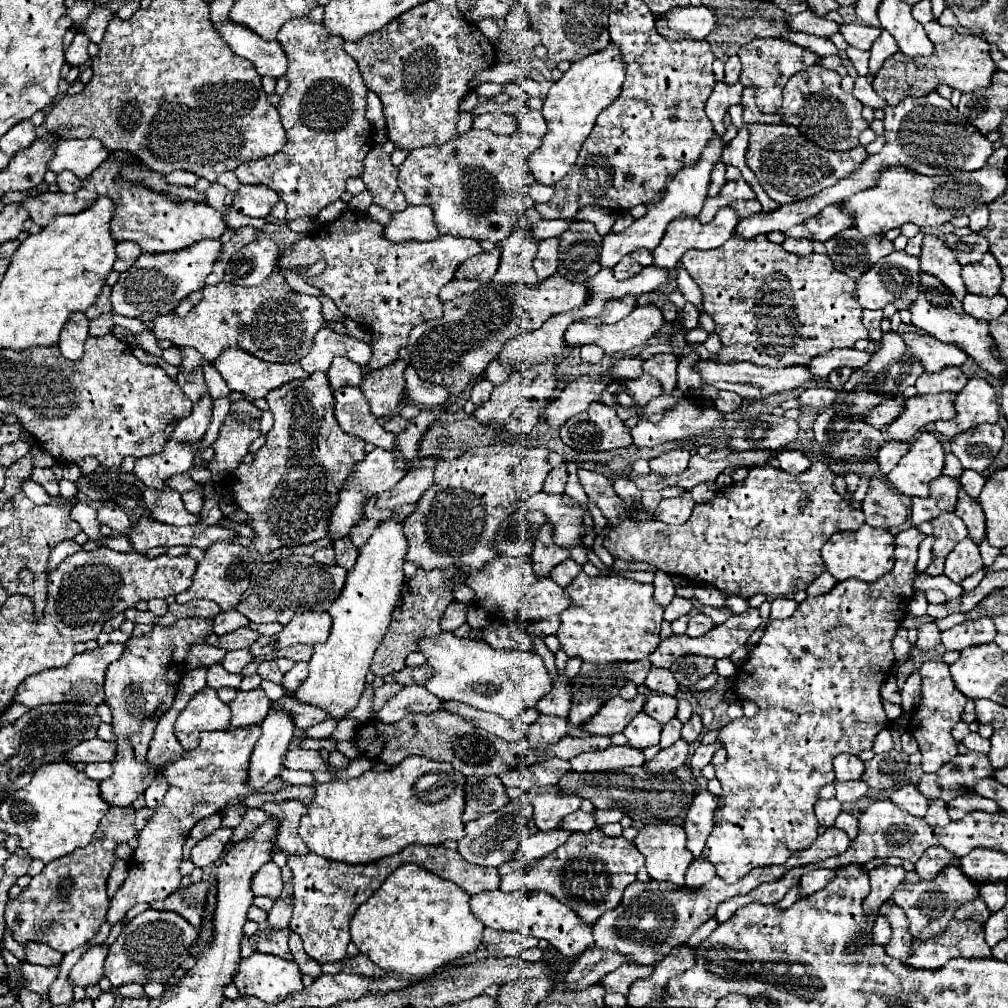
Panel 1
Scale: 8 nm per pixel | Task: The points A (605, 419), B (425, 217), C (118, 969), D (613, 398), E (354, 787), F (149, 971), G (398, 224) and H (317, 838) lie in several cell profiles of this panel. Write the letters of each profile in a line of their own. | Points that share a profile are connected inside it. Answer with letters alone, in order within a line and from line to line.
A
B G
C F
D
E H

